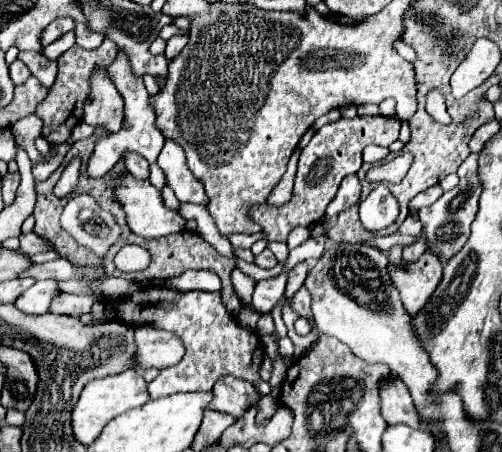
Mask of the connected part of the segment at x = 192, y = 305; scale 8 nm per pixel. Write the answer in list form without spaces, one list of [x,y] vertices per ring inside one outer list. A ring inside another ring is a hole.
[[[146,288],[130,296],[130,300],[114,304],[96,304],[92,308],[94,316],[116,316],[130,326],[152,324],[156,328],[174,332],[184,340],[186,354],[172,366],[160,370],[158,378],[148,384],[150,400],[178,394],[178,392],[208,392],[212,384],[226,374],[236,378],[258,382],[260,380],[260,362],[264,348],[256,332],[238,326],[234,316],[224,308],[218,292],[172,292],[168,288]]]

